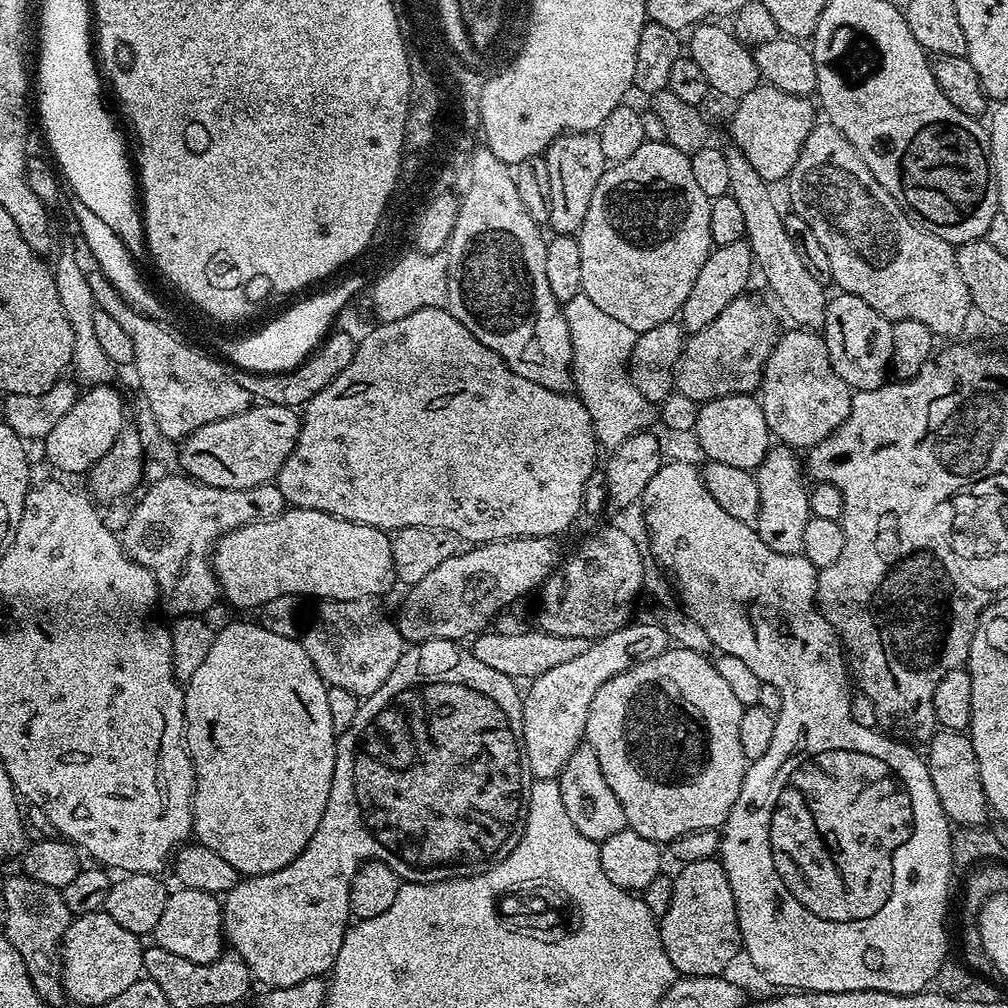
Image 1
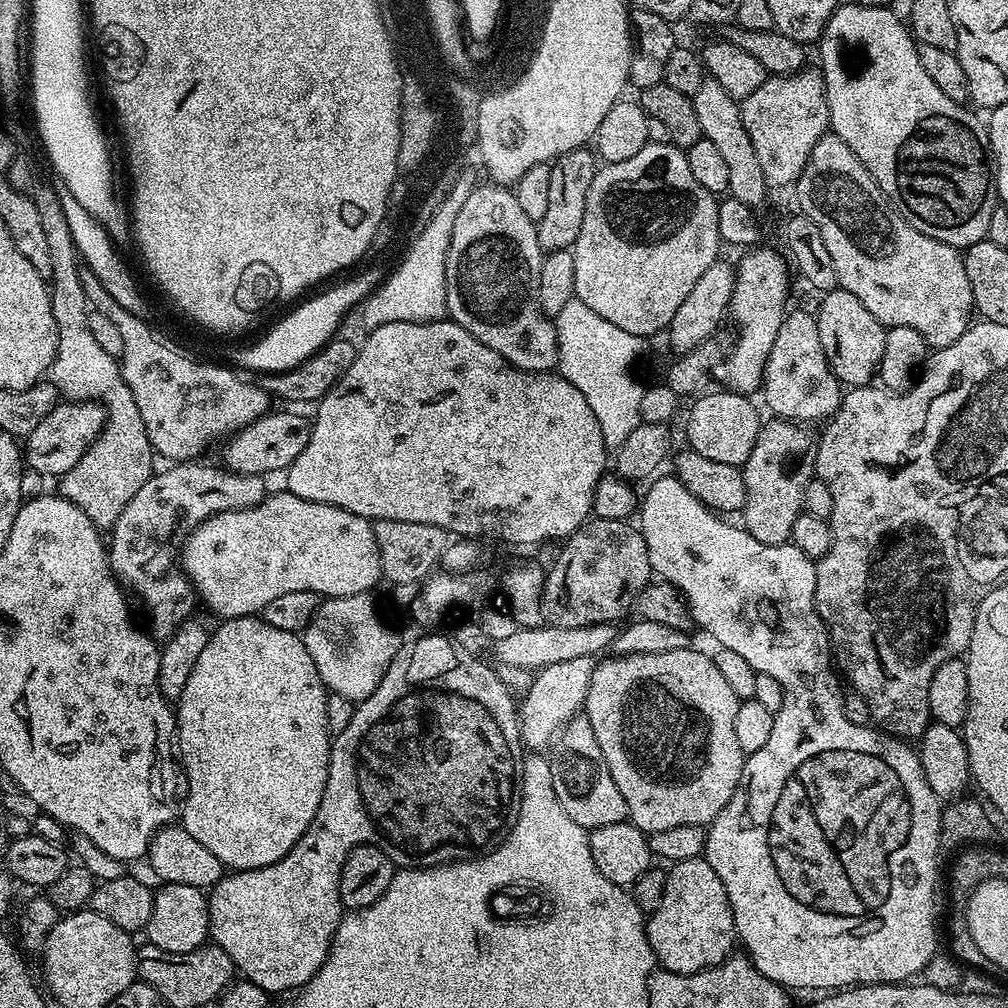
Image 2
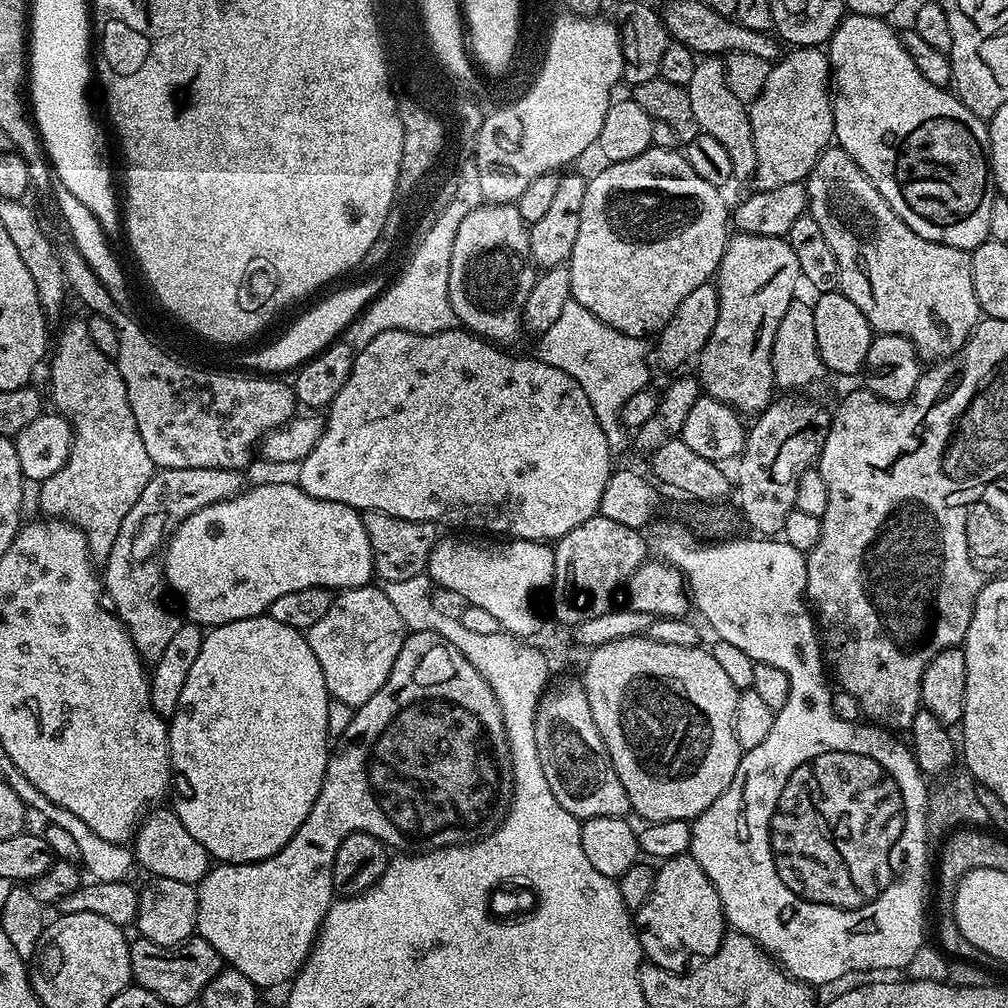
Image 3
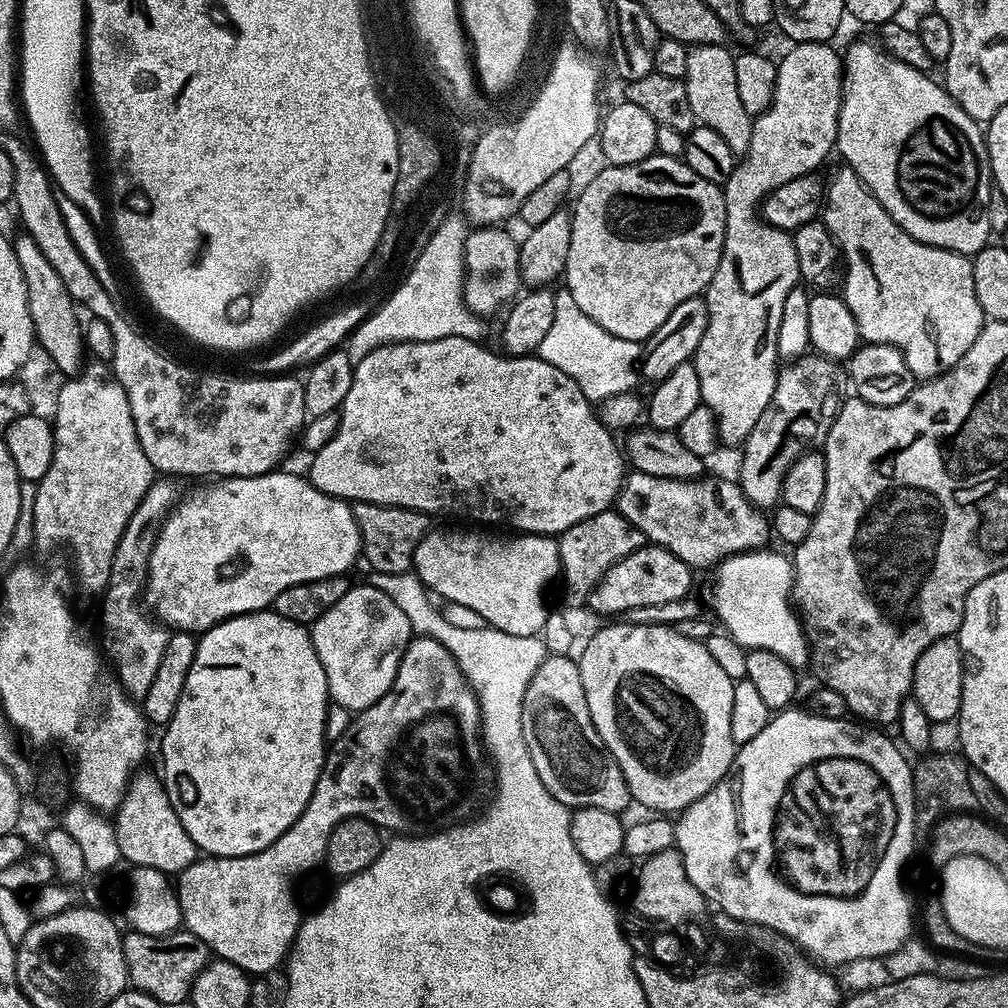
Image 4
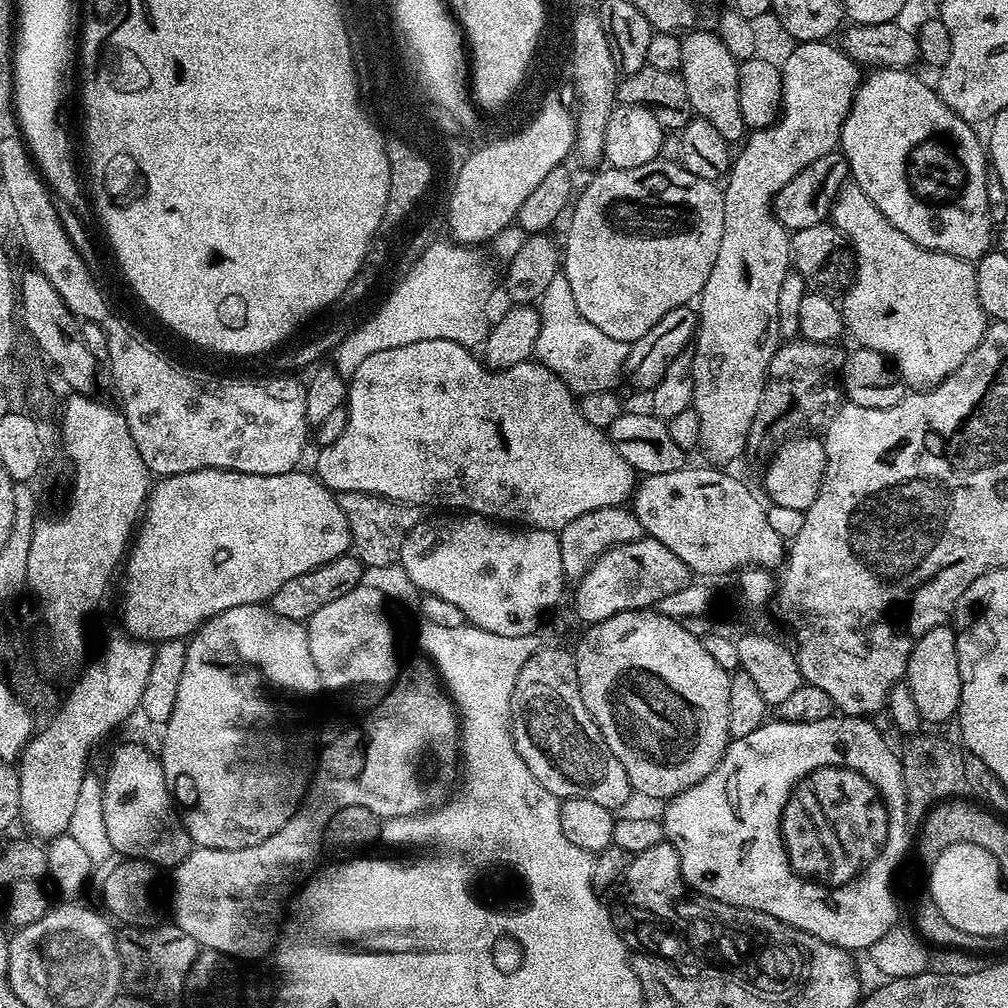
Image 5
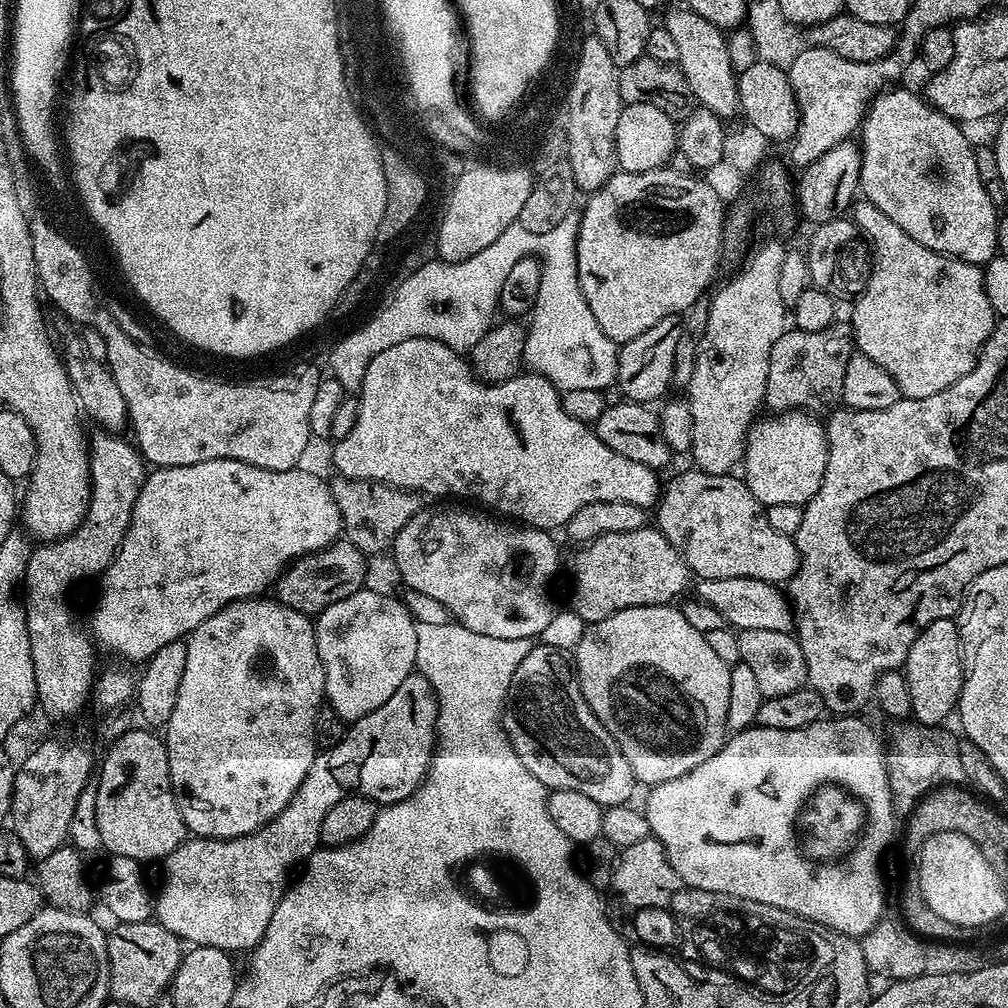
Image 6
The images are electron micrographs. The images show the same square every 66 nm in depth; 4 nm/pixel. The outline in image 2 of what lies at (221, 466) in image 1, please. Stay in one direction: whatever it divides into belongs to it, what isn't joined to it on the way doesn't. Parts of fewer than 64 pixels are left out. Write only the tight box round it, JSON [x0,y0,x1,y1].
[223,410,312,477]

